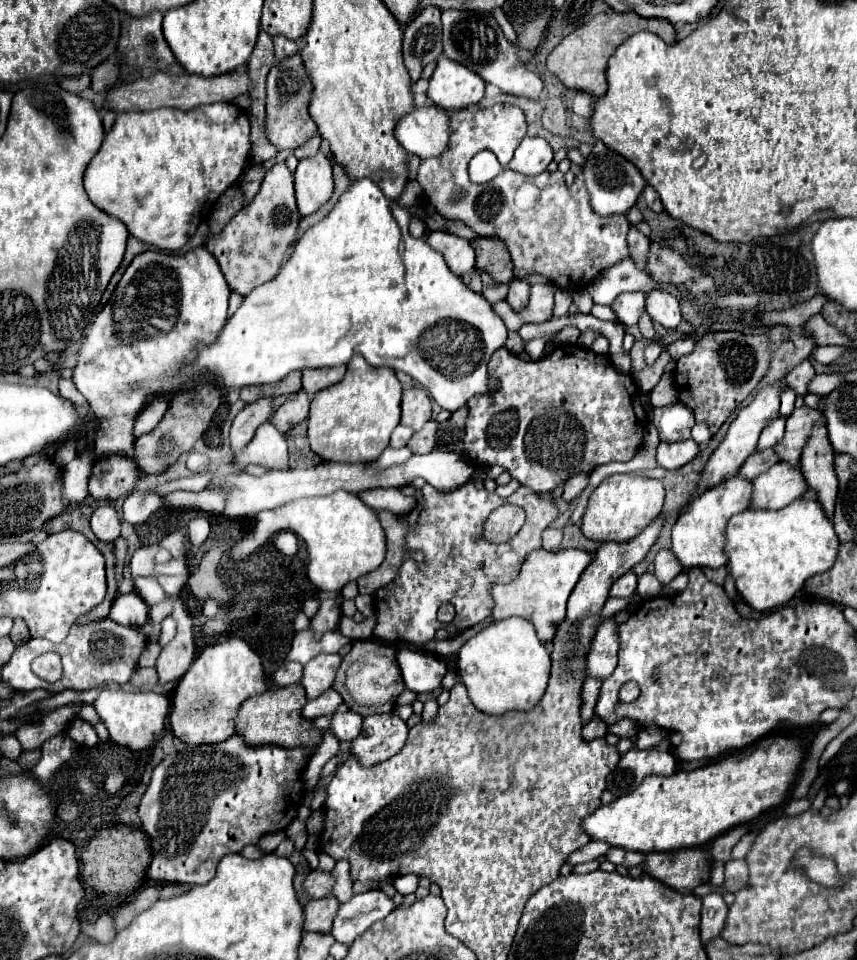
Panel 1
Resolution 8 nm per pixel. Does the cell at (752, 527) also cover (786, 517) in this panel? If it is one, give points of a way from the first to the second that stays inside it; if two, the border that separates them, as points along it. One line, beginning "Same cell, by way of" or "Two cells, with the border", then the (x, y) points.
Same cell, by way of (770, 529)

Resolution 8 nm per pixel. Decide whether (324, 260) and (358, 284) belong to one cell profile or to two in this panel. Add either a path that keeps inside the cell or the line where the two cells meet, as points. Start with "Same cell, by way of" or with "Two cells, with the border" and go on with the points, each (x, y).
Same cell, by way of (340, 277)

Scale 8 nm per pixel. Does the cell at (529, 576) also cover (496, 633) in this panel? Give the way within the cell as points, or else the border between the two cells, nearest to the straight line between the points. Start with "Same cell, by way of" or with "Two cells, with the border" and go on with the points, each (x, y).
Two cells, with the border (494, 621), (512, 617), (524, 618), (533, 624), (534, 631), (537, 633), (539, 640), (544, 643)

